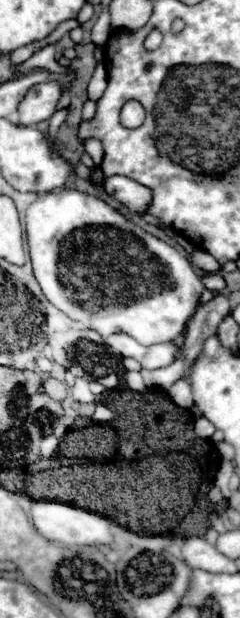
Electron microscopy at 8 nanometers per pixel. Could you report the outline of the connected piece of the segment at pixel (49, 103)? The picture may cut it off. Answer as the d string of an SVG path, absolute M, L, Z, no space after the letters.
M54 81L34 85L18 105L18 123L36 125L40 121L48 121L56 111L60 93L60 85Z

